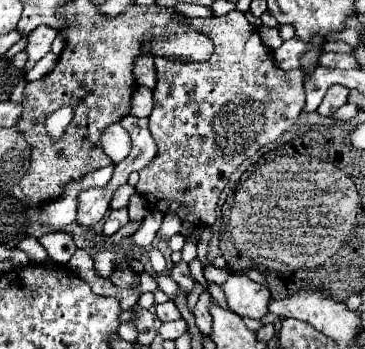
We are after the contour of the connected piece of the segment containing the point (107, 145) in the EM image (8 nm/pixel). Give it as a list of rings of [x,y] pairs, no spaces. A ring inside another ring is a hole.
[[[115,123],[115,125],[111,125],[103,133],[101,147],[103,147],[103,151],[109,155],[109,159],[113,163],[119,163],[119,161],[123,161],[129,155],[129,151],[131,151],[131,139],[129,139],[127,131],[119,123]]]

